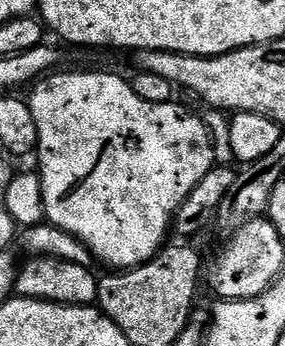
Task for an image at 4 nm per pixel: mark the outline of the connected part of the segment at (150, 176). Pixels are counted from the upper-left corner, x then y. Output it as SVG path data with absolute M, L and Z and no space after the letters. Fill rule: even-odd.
M70 71L67 75L58 74L51 74L45 81L35 82L32 87L34 92L28 95L32 117L36 117L38 130L36 160L38 159L37 170L42 180L46 219L55 223L60 229L75 235L92 252L95 260L99 264L103 263L106 269L139 267L141 263L146 263L162 250L167 242L166 234L171 234L174 215L180 209L180 205L190 196L192 189L196 189L198 182L209 171L214 170L216 160L214 160L214 143L210 140L210 131L200 116L193 115L186 107L181 107L178 101L168 103L144 101L144 97L136 94L133 86L127 80L125 83L118 75L105 75L102 71Z

